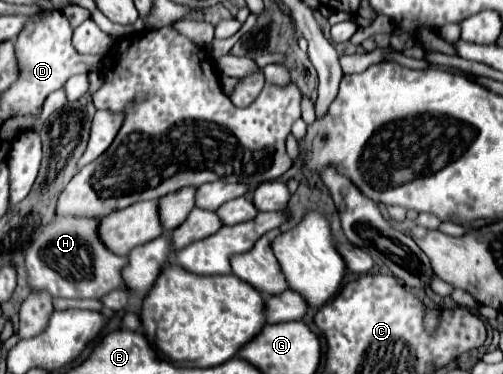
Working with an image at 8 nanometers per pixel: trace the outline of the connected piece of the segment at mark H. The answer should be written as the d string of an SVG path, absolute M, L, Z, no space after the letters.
M55 215L27 249L29 287L33 291L47 289L53 297L69 299L101 299L105 293L119 289L123 285L121 269L127 265L127 259L111 253L99 241L97 225L99 219Z

